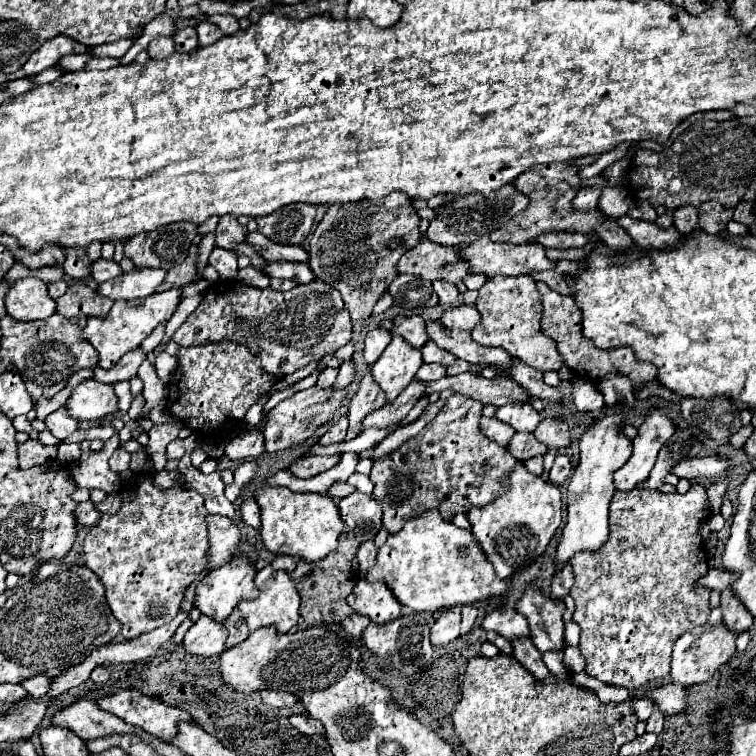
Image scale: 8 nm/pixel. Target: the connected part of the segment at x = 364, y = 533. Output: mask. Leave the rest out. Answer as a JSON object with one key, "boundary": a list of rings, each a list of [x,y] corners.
{"boundary":[[[352,493],[350,497],[342,499],[338,503],[340,507],[340,517],[346,523],[348,533],[352,533],[358,543],[364,541],[372,541],[380,527],[382,527],[382,509],[378,505],[378,501],[372,499],[372,495],[364,495],[364,493]]]}

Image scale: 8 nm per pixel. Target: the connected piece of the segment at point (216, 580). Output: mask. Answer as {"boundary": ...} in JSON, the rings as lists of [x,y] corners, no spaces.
{"boundary":[[[238,555],[234,561],[230,561],[230,565],[224,565],[222,569],[214,569],[202,581],[198,581],[194,607],[202,615],[208,615],[210,619],[222,623],[240,601],[250,601],[258,595],[258,591],[254,589],[254,573],[256,573],[256,567],[248,561],[248,557]]]}

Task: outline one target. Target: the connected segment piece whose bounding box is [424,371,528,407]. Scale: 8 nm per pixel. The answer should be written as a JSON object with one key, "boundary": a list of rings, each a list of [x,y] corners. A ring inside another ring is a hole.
{"boundary":[[[460,373],[456,377],[442,377],[438,381],[430,381],[426,383],[424,395],[428,393],[442,393],[442,391],[454,391],[460,395],[466,395],[474,401],[480,403],[490,403],[496,407],[508,405],[508,403],[524,403],[528,401],[528,393],[516,383],[512,381],[508,375],[498,375],[494,379],[484,379],[476,373]]]}

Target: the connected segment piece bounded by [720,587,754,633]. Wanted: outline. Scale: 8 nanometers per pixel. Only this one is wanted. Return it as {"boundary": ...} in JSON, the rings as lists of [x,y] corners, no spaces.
{"boundary":[[[730,587],[722,591],[720,609],[722,609],[724,625],[732,633],[744,633],[752,629],[754,619],[750,617],[750,613],[746,613],[746,609],[742,609],[742,605],[738,605],[738,601],[734,601],[734,593],[730,593]]]}

